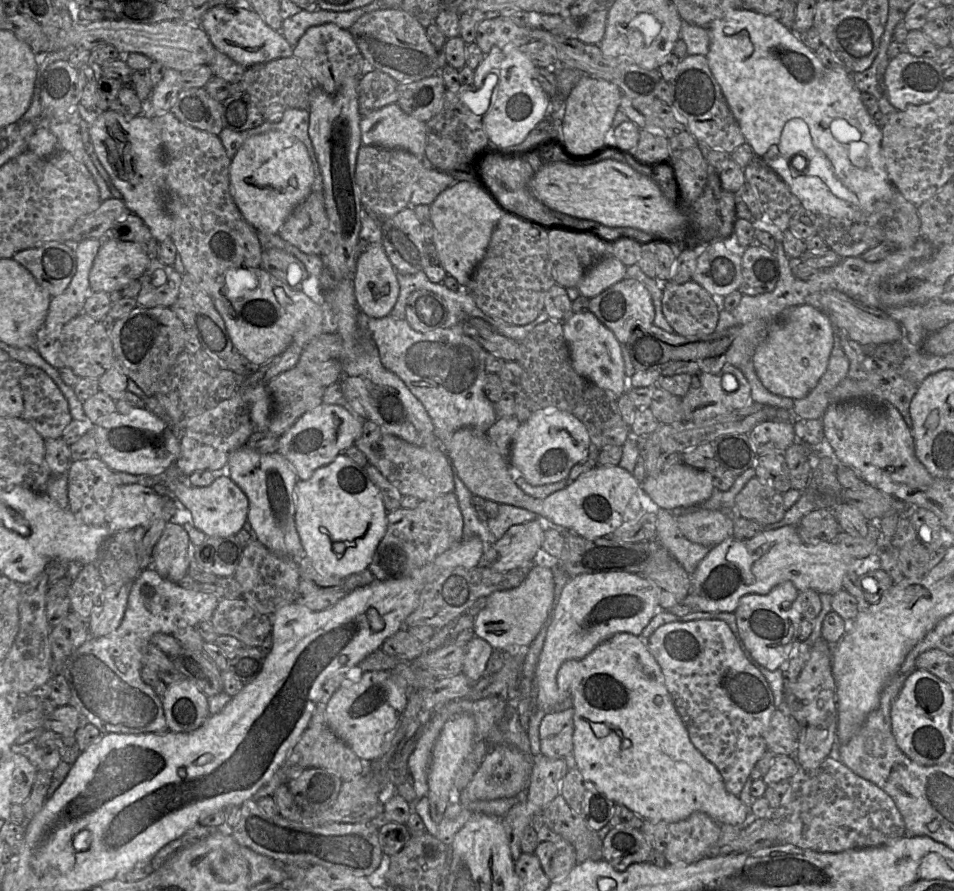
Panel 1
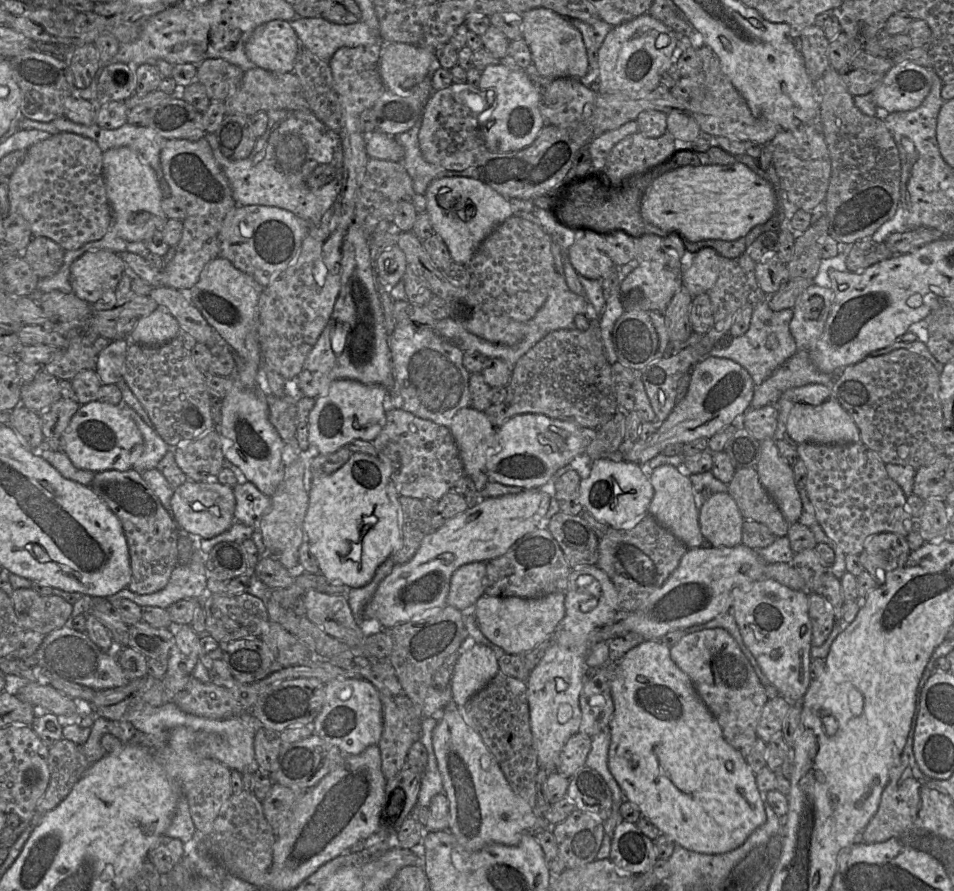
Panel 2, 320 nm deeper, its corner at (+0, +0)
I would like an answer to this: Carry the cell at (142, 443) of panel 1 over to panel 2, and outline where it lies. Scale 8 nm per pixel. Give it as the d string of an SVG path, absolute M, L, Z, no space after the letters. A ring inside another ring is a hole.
M98 400L80 405L62 437L64 452L74 466L94 473L130 470L144 450L144 439L135 421L117 405Z

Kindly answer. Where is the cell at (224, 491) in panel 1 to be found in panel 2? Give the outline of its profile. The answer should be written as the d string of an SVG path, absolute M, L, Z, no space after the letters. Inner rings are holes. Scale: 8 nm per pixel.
M252 482L237 483L233 487L235 496L234 518L241 524L257 527L261 517L271 505L271 496L262 493Z

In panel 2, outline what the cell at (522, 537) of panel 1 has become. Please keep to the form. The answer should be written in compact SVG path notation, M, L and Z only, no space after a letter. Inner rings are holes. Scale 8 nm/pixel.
M471 562L452 574L446 605L465 614L474 612L474 605L486 588L486 562Z

